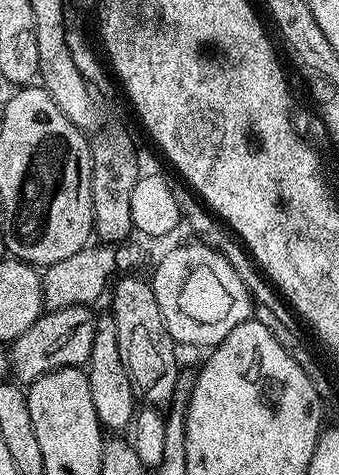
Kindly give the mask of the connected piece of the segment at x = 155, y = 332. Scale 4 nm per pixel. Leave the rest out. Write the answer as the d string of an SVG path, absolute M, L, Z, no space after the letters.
M123 274L120 275L123 277L119 281L114 281L109 292L109 315L115 322L121 362L125 362L125 370L129 374L129 382L136 397L147 406L167 406L175 394L177 378L181 371L181 365L175 361L177 345L167 333L161 306L157 306L157 298L150 283L135 275L139 274Z

